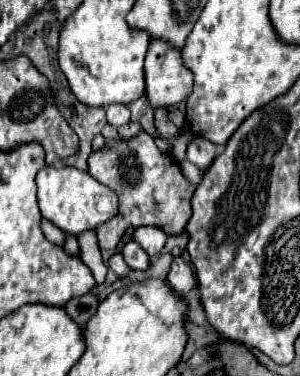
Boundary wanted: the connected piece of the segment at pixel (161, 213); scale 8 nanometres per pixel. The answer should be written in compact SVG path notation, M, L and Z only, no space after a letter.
M140 132L128 140L120 140L118 148L116 140L108 140L102 150L90 154L88 174L112 188L120 200L118 214L96 228L102 250L114 250L128 226L158 226L166 234L180 234L192 216L190 198L194 188L182 176L176 158L172 154L160 152L154 144L154 138L146 132Z

